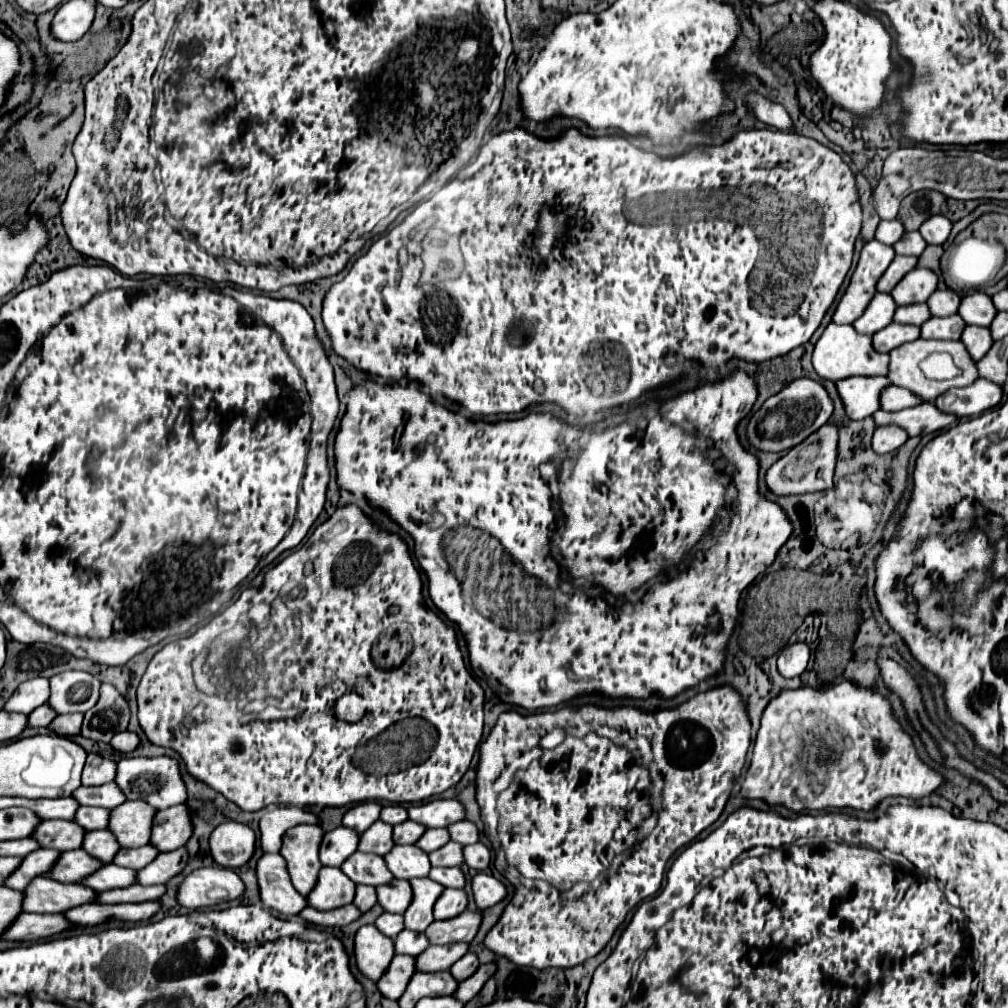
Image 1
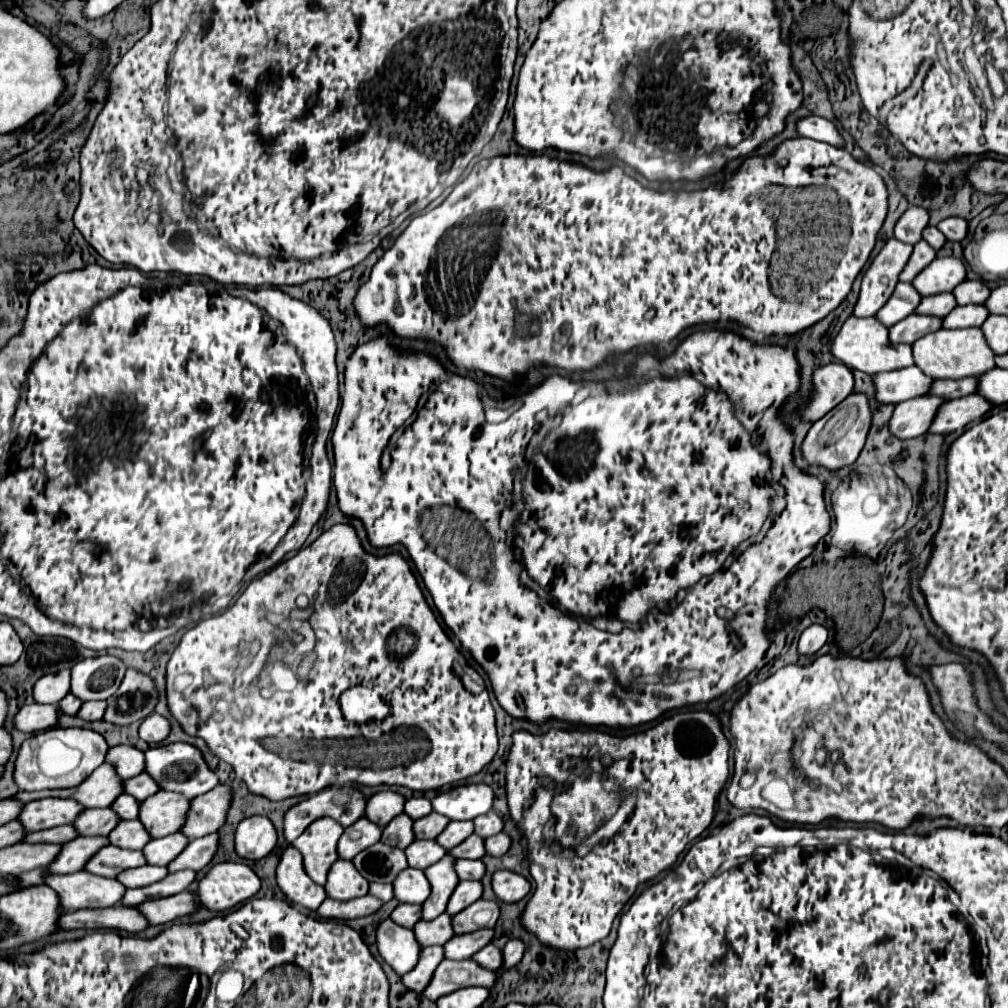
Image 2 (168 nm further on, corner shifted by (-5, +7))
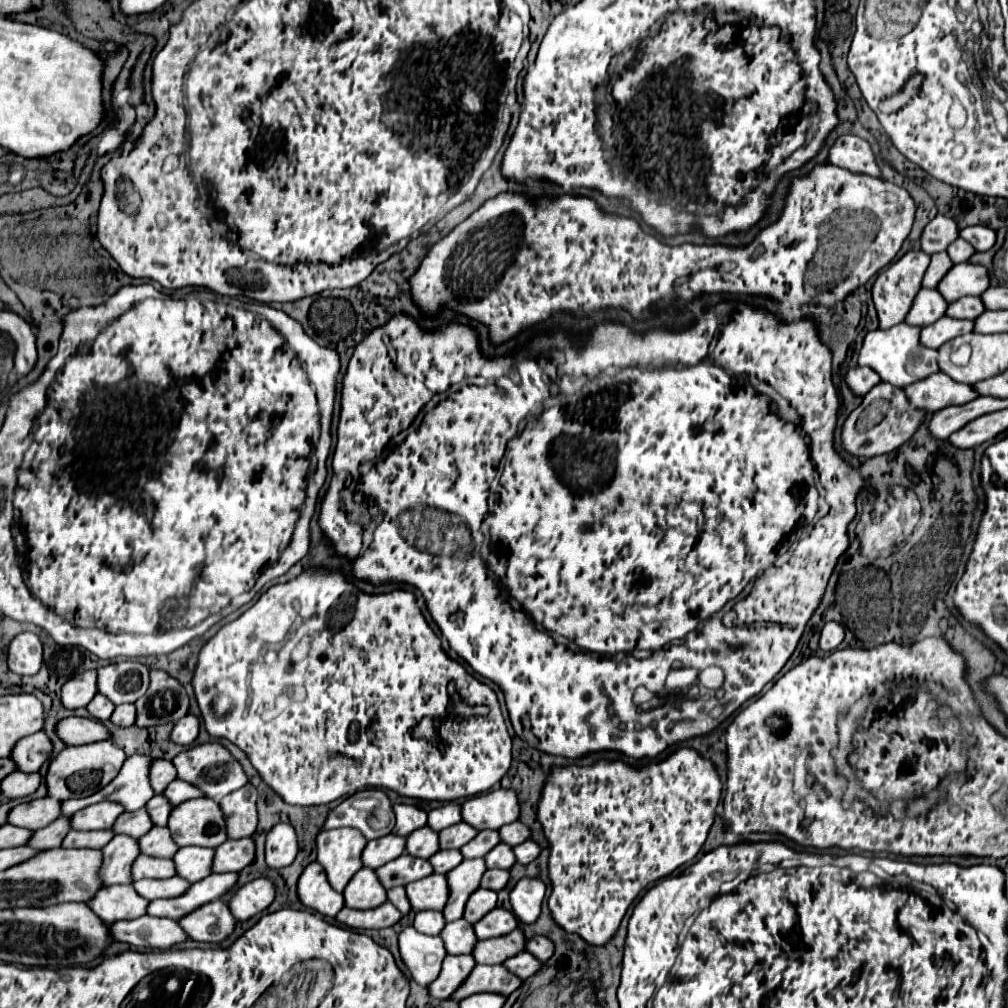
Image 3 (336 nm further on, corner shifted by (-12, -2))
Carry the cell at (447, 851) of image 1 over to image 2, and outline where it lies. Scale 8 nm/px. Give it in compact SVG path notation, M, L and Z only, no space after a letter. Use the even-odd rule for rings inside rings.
M473 834L471 838L467 838L465 842L461 842L457 848L449 850L451 856L455 858L471 858L471 860L479 860L483 858L487 852L485 852L485 840L477 834Z

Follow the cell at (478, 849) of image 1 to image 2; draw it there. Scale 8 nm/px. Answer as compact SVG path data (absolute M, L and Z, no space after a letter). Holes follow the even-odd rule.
M501 832L497 836L487 838L485 848L487 848L487 854L491 854L491 856L503 856L511 848L511 838L505 832Z

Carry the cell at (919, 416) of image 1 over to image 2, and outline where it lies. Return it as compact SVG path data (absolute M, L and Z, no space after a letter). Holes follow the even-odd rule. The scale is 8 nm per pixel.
M969 394L957 400L945 402L931 426L933 434L951 434L955 430L961 430L973 422L977 422L981 416L985 416L989 410L993 410L995 404L987 402L979 394Z

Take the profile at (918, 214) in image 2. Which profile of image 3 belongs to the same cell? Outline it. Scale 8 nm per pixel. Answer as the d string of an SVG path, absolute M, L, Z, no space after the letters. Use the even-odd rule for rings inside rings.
M936 215L924 229L920 235L920 247L922 251L926 251L928 255L944 251L948 247L948 243L952 243L954 239L958 239L958 227L950 217L944 215Z

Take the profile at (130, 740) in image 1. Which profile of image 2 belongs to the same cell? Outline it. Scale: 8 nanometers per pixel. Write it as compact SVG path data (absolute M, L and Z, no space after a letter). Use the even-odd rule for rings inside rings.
M151 714L149 718L145 718L139 728L139 736L149 744L163 742L169 736L169 732L171 732L171 722L159 714Z

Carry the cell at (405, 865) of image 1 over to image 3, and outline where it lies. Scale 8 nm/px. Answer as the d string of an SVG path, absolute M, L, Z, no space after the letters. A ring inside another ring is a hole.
M456 849L436 851L428 861L430 861L434 873L448 873L448 871L452 871L452 869L462 861L462 855L460 855L460 851L456 851Z

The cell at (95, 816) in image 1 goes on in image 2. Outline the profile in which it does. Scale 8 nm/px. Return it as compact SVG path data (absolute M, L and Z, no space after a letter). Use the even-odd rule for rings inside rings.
M121 794L115 802L113 802L113 810L123 818L123 820L137 820L139 818L139 800L133 798L131 794Z

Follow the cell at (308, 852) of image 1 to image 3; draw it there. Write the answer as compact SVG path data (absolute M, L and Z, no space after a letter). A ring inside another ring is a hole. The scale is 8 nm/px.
M330 829L316 837L316 861L324 867L328 883L342 893L352 875L362 867L360 853L366 839L356 829Z

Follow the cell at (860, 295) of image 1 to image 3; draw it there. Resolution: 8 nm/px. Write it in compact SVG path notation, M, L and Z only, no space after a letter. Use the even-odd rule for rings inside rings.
M908 251L904 257L894 261L890 267L886 267L878 275L878 279L874 281L874 287L872 287L872 299L874 299L876 311L878 311L880 329L886 329L886 327L892 327L892 325L898 325L904 321L906 313L910 311L912 299L916 297L916 293L920 289L920 281L922 281L922 275L924 275L928 263L930 263L930 255L926 255L924 251Z

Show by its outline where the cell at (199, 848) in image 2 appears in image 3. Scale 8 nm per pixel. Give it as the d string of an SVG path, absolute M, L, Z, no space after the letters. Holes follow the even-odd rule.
M252 839L224 841L220 847L214 849L212 873L240 871L246 865L250 865L252 859L254 859L254 843L252 843Z

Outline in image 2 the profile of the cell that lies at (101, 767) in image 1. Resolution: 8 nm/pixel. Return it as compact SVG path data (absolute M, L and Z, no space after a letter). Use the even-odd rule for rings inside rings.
M113 746L107 752L105 762L111 762L121 778L133 778L145 772L145 754L135 746Z

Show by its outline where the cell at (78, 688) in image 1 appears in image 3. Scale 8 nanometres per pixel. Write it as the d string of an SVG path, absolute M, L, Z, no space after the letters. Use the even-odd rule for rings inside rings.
M120 661L98 669L98 693L114 705L134 703L148 689L150 669L138 661Z

